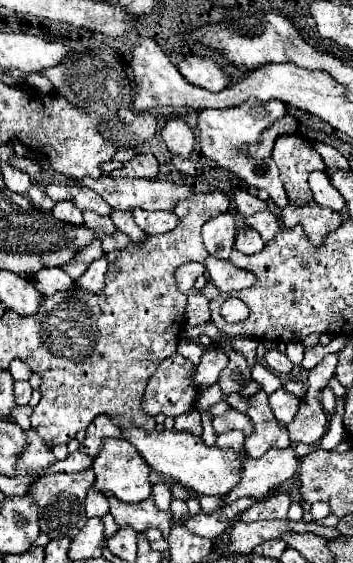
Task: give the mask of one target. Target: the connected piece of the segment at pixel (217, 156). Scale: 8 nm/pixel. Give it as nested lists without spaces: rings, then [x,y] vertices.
[[[249,100],[247,104],[227,108],[227,110],[215,110],[207,108],[199,112],[199,140],[201,140],[201,152],[217,162],[221,168],[237,174],[241,180],[245,180],[249,186],[255,188],[265,188],[271,196],[271,200],[279,206],[287,206],[287,194],[279,178],[279,168],[273,162],[273,158],[253,158],[249,156],[243,146],[257,144],[261,140],[261,134],[265,128],[269,128],[275,120],[283,118],[287,114],[287,106],[281,100],[269,100],[269,102],[259,102],[259,100]]]

